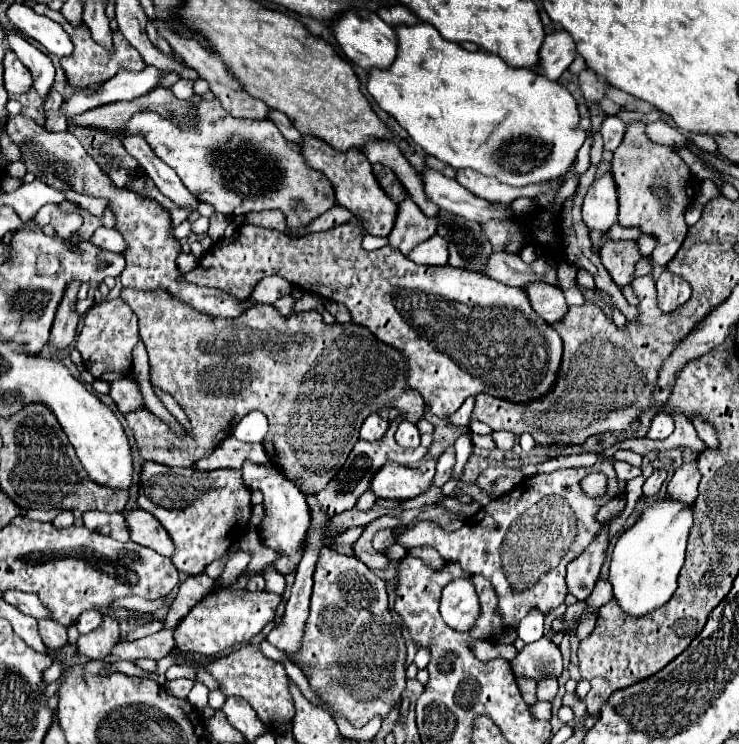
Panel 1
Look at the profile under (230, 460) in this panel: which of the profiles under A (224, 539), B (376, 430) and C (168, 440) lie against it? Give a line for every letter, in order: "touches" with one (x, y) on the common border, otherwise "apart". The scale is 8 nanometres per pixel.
A: touches (216, 469)
B: apart
C: touches (212, 451)

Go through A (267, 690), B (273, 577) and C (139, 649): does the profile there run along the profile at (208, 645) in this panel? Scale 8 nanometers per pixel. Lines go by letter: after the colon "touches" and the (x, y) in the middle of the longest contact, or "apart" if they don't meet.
A: touches (238, 645)
B: touches (273, 592)
C: touches (174, 638)

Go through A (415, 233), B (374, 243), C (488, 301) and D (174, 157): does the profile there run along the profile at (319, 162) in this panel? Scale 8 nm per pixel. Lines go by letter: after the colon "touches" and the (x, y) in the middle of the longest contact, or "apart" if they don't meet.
A: touches (395, 220)
B: touches (376, 235)
C: touches (360, 225)
D: touches (320, 172)

